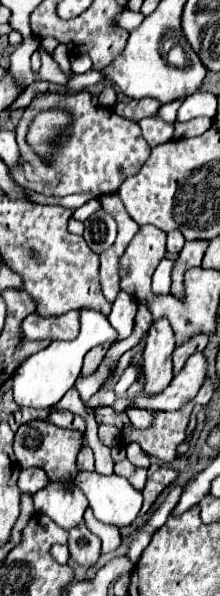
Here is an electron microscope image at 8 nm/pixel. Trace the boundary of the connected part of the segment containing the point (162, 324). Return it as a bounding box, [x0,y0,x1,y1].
[143,318,175,394]

